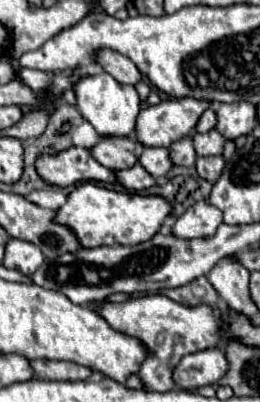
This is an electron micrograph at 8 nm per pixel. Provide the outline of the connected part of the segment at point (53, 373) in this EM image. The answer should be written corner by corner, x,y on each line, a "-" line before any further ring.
34,359
30,361
30,365
36,379
48,379
48,381
82,381
92,373
90,369
70,361

